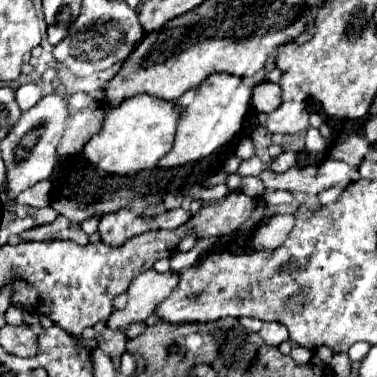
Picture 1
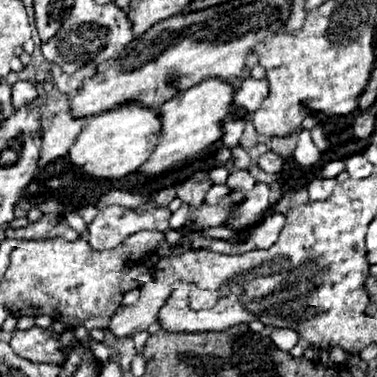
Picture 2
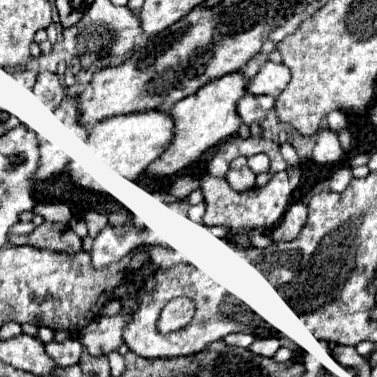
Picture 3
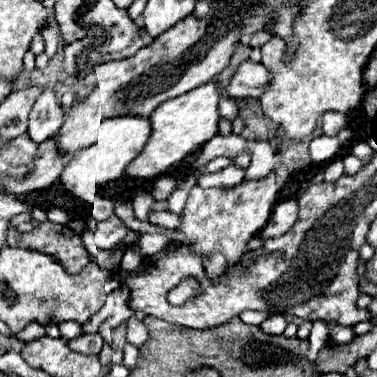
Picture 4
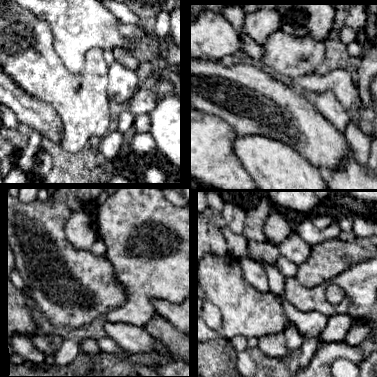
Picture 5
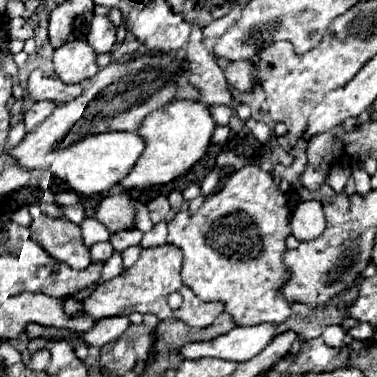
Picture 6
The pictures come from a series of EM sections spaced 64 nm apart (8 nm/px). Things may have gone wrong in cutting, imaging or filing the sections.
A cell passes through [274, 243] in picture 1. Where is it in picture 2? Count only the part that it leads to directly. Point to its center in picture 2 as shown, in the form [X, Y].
[266, 233]

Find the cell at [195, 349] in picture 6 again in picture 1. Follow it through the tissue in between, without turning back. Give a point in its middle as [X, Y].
[273, 333]

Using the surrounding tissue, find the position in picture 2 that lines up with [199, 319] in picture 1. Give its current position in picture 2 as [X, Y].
[209, 321]

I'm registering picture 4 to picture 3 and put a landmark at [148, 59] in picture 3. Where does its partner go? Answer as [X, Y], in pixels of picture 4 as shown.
[149, 57]

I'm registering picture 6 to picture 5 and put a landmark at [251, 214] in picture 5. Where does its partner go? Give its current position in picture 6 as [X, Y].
[138, 205]

